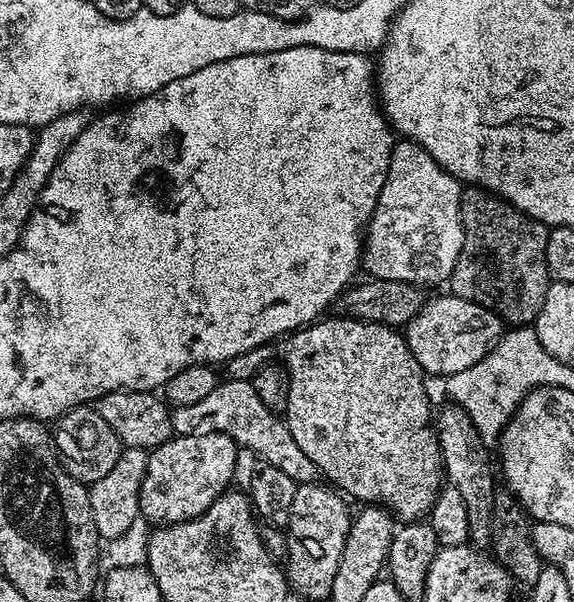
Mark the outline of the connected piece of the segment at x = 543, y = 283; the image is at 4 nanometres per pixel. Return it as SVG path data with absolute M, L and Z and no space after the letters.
M473 185L467 186L462 192L462 248L460 249L460 257L454 266L454 272L450 274L448 287L455 295L459 295L462 299L467 299L473 303L479 303L481 307L487 307L489 311L495 311L499 319L506 325L530 325L533 324L540 309L544 308L545 294L548 292L549 285L552 282L548 273L548 265L546 264L546 242L548 241L547 224L533 219L530 215L516 210L516 208L505 199L501 199L499 195L493 191L486 191L483 187Z

